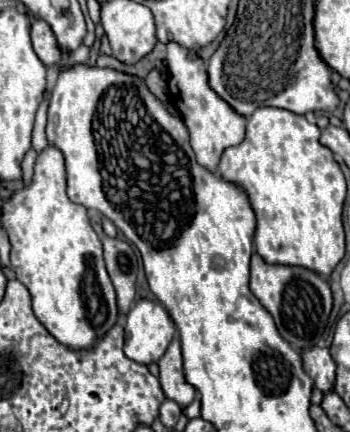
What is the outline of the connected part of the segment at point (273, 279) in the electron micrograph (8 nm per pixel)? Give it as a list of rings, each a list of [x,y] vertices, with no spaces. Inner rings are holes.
[[[261,256],[251,258],[251,292],[273,316],[279,334],[297,350],[313,348],[323,336],[329,314],[333,310],[333,296],[325,278],[311,270],[297,266],[265,264]]]

